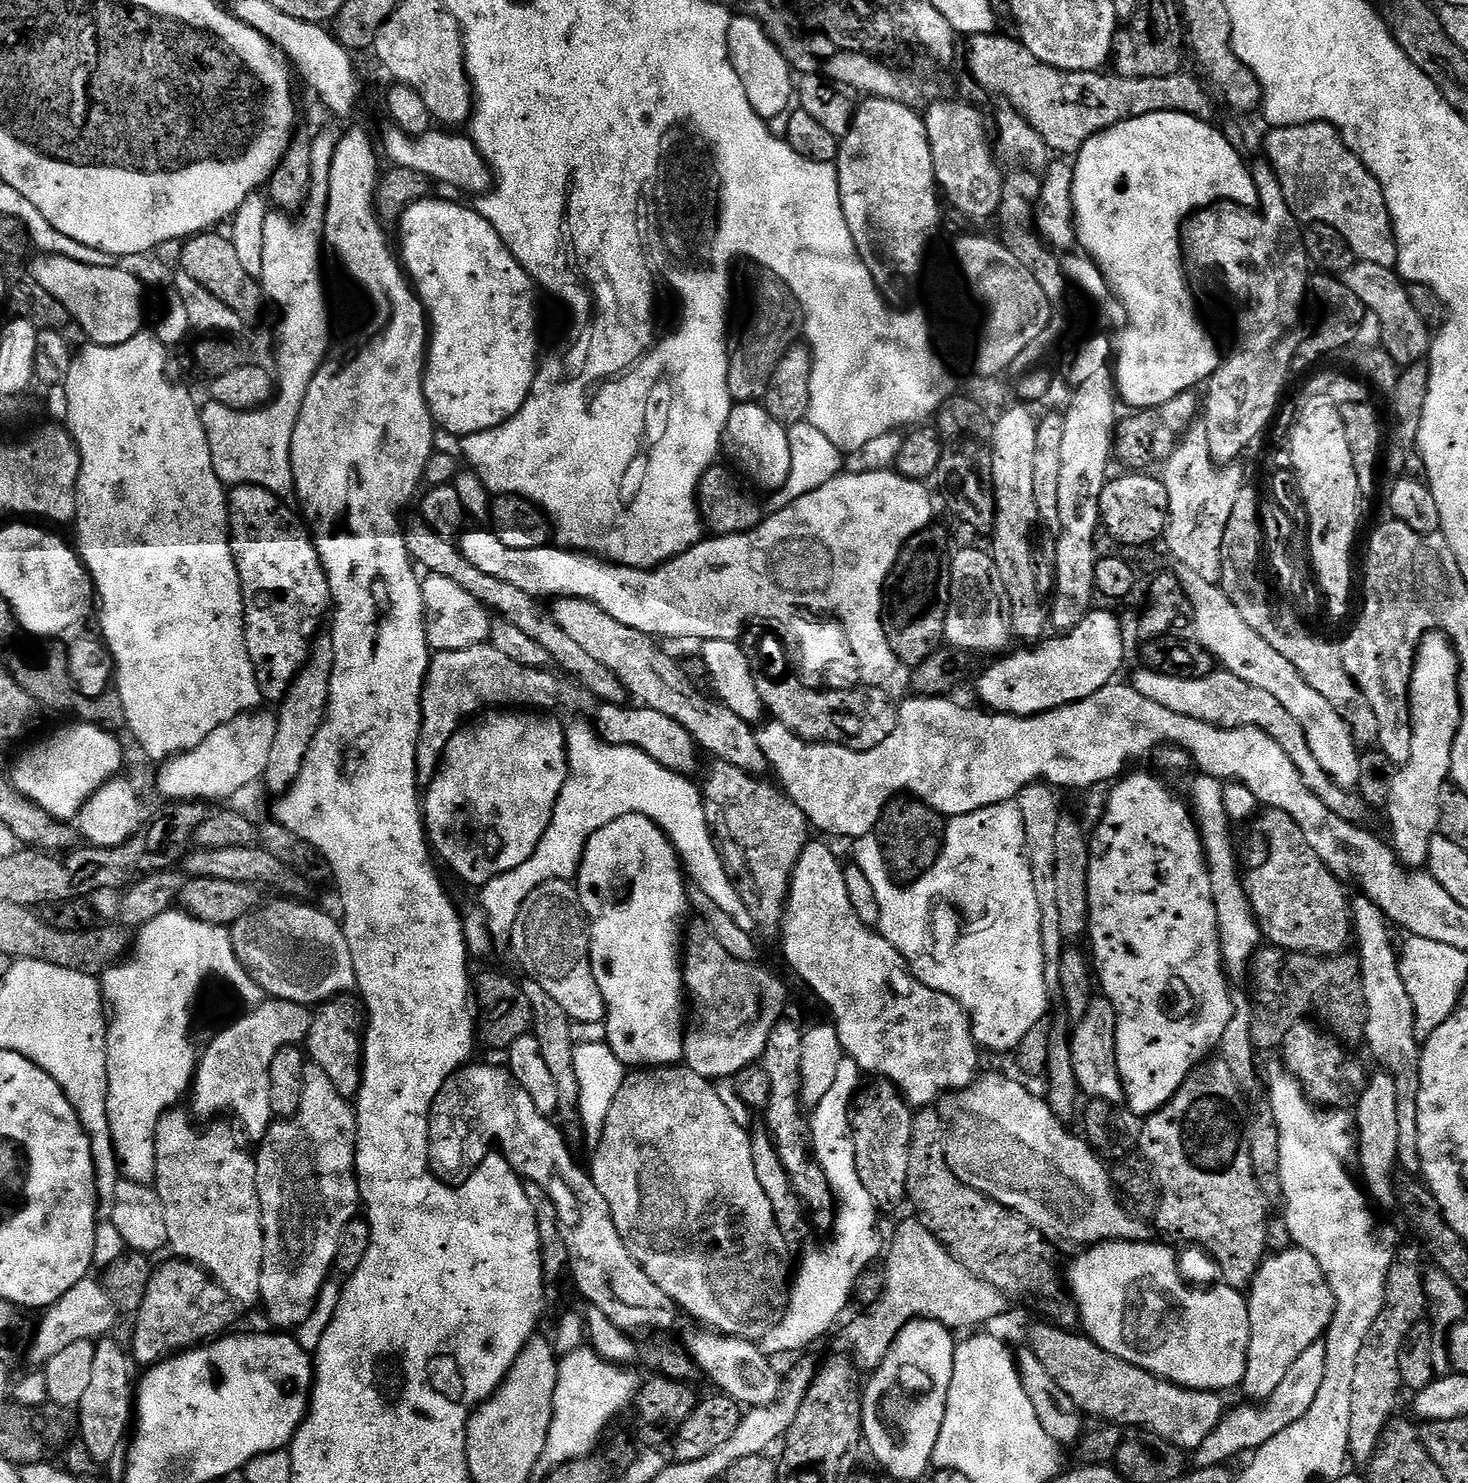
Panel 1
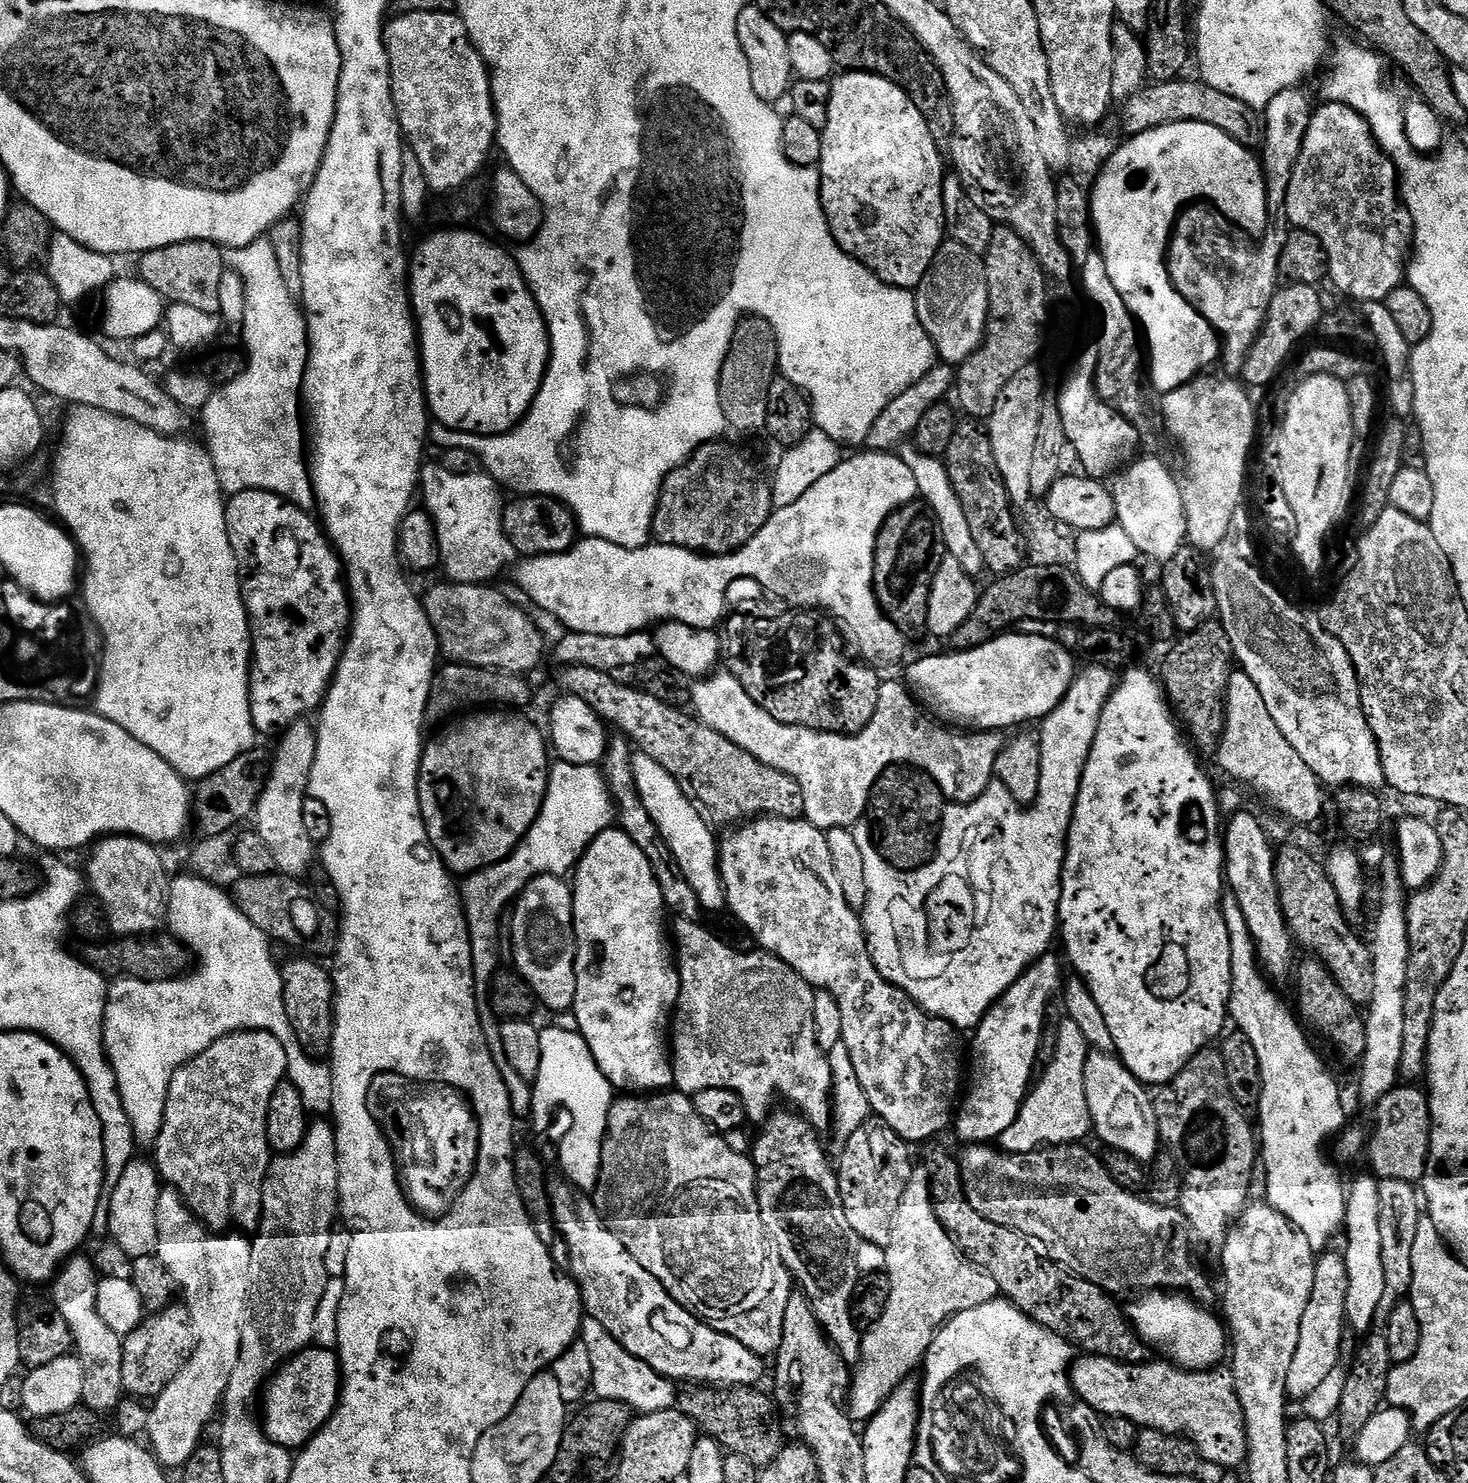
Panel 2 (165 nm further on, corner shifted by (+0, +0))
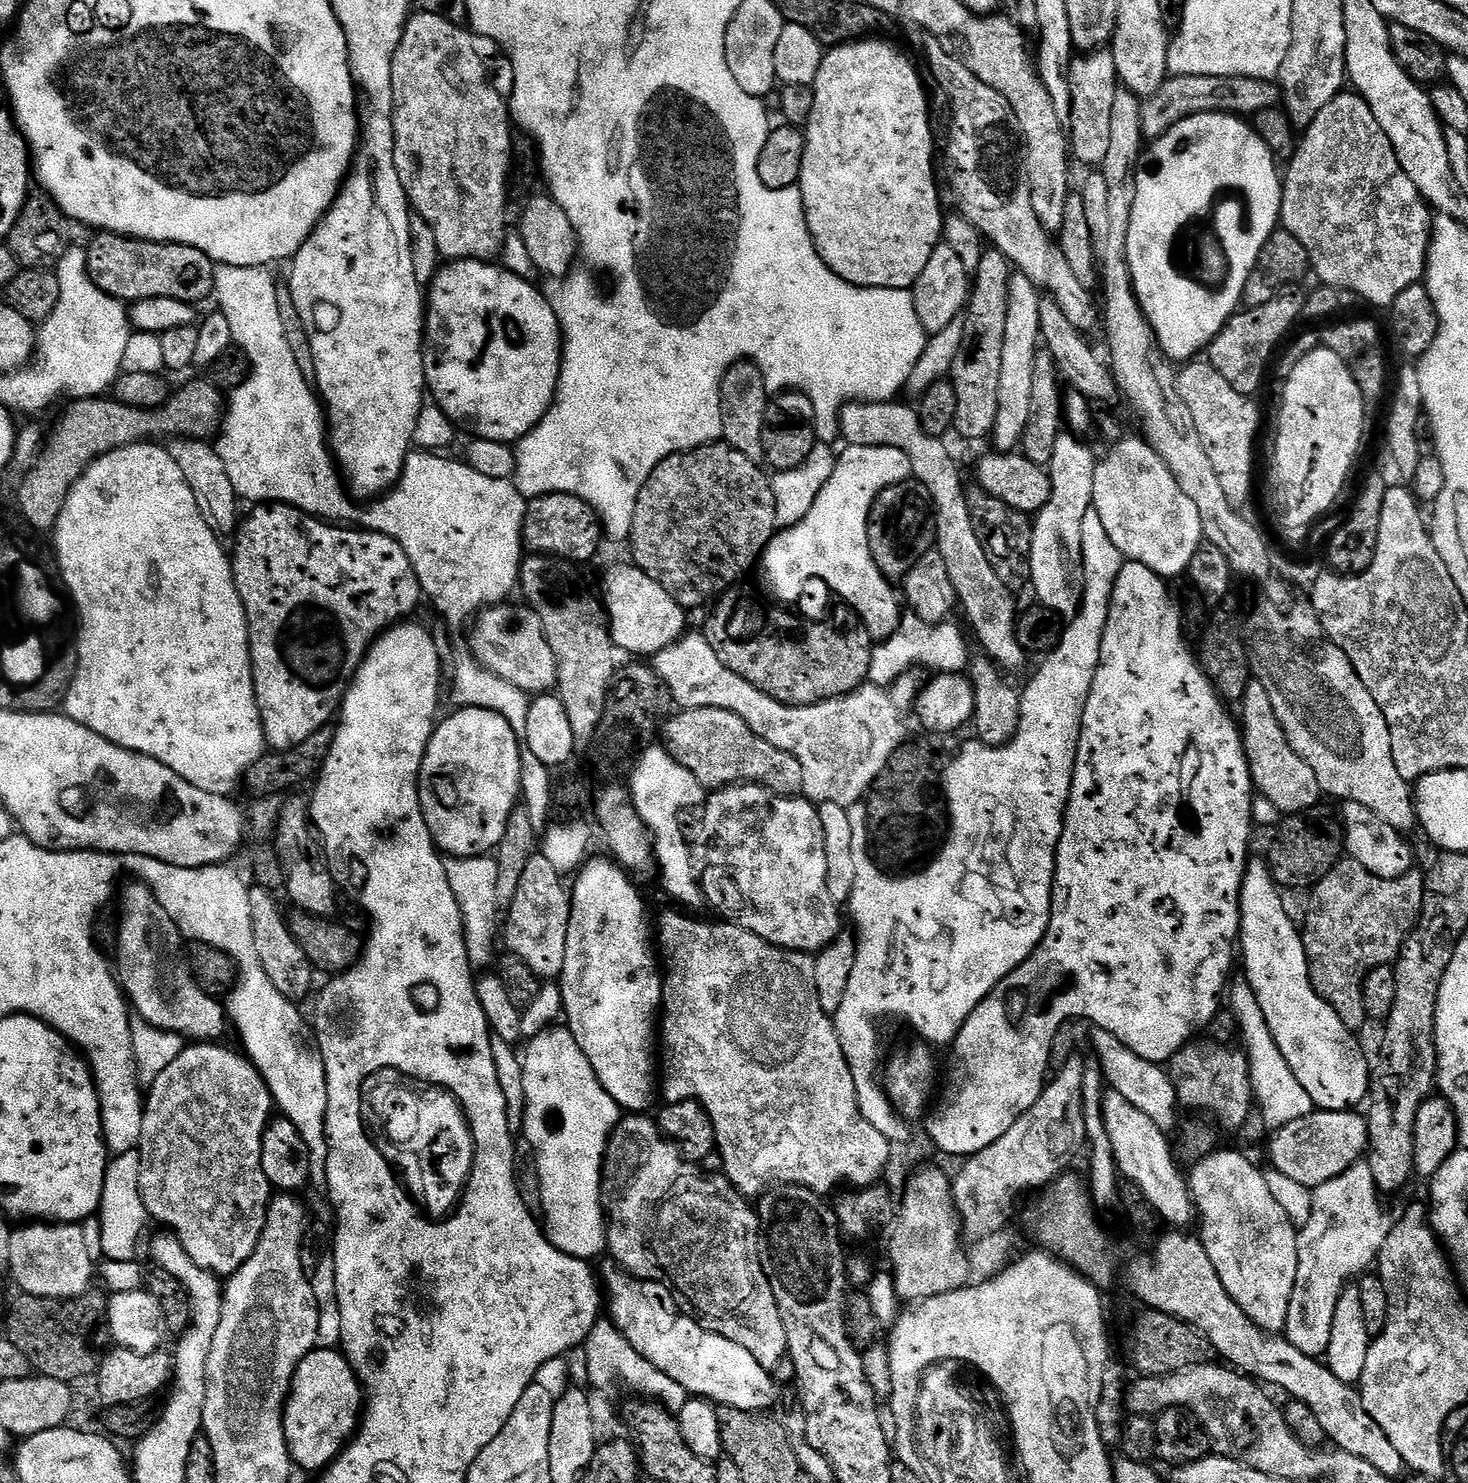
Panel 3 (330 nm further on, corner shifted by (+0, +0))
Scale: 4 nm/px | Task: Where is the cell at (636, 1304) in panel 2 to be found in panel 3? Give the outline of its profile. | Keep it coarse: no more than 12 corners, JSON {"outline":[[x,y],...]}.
{"outline":[[611,1258],[607,1315],[693,1397],[763,1413],[777,1381]]}

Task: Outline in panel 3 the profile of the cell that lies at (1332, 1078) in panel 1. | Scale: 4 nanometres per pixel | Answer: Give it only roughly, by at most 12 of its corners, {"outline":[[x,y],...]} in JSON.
{"outline":[[1342,858],[1302,920],[1312,988],[1353,1030],[1362,986],[1392,964],[1425,873]]}

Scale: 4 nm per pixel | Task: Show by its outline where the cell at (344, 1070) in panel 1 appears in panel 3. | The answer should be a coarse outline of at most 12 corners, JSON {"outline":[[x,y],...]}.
{"outline":[[249,887],[262,970],[301,1002],[314,969],[265,888]]}

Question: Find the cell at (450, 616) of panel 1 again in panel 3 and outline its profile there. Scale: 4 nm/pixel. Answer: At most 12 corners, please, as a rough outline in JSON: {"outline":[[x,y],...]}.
{"outline":[[531,608],[479,613],[471,655],[529,694],[555,689],[554,654]]}

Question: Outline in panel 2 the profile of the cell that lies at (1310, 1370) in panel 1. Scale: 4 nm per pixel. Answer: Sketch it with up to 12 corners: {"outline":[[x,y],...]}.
{"outline":[[1317,1259],[1288,1395],[1303,1401],[1340,1363],[1346,1266]]}

